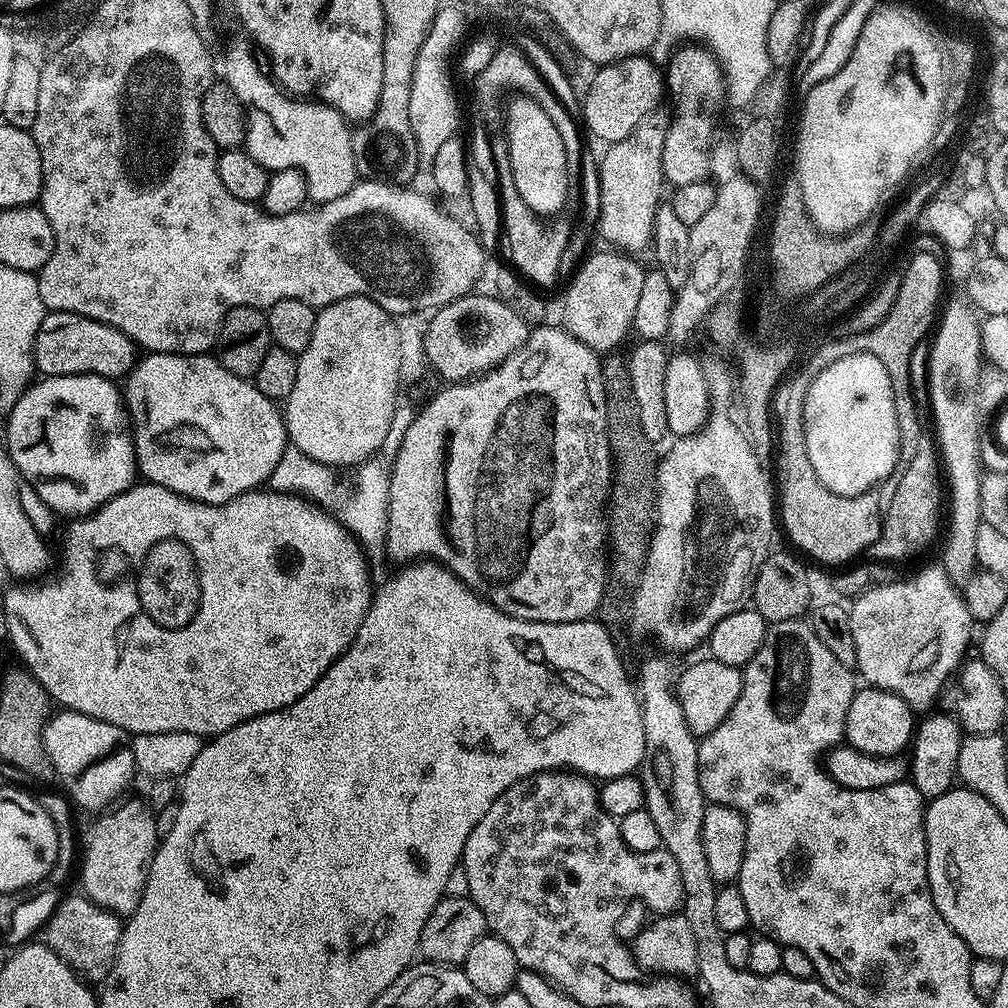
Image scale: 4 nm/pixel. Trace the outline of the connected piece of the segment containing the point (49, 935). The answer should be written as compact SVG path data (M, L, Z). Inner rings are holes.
M77 894L65 895L61 899L43 929L42 936L48 947L54 949L85 981L103 982L110 974L110 966L114 966L114 958L120 949L121 931L121 917L87 896Z

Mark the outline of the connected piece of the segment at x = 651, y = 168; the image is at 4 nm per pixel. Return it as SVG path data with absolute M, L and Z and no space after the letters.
M664 110L651 112L626 138L622 138L617 144L607 145L608 153L599 157L599 173L601 186L601 214L598 223L598 236L605 240L605 245L619 250L624 254L640 254L653 243L653 224L657 205L661 203L660 191L666 188L664 171L662 170L662 146L666 146L666 134L668 133L669 113Z

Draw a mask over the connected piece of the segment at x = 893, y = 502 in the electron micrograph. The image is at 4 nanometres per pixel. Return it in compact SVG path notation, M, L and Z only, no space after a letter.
M922 438L918 442L914 458L910 458L910 462L903 465L899 476L900 481L897 482L888 504L886 500L878 538L867 550L867 555L874 560L908 560L911 556L918 555L935 538L936 531L938 536L942 528L942 464L931 439Z

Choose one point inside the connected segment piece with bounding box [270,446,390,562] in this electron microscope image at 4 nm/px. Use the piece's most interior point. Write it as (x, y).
(360, 506)

